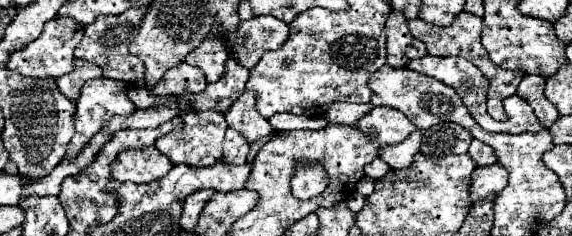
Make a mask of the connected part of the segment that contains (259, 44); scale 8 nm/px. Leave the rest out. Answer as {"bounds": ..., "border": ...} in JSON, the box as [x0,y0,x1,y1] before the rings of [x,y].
{"bounds":[229,17,289,69],"border":[[[253,17],[251,21],[241,21],[239,29],[229,37],[229,57],[251,69],[263,53],[279,49],[281,41],[287,41],[287,37],[289,25],[277,17]]]}

